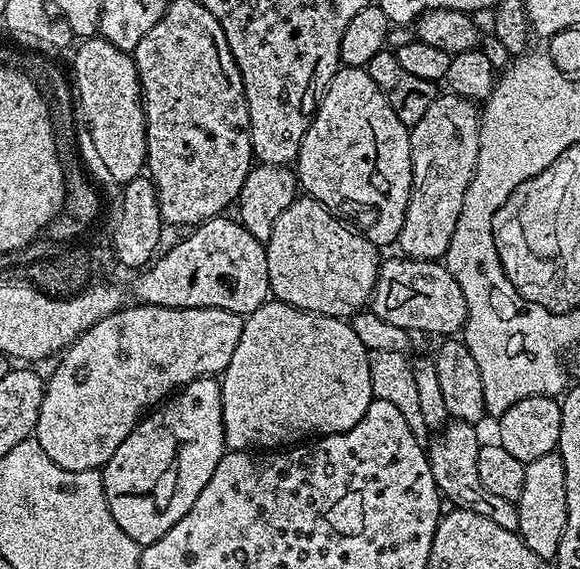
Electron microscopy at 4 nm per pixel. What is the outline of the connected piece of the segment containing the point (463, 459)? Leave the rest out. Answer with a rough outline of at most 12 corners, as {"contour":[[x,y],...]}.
{"contour":[[450,420],[427,449],[431,475],[450,506],[516,533],[516,504],[483,487],[482,442]]}

